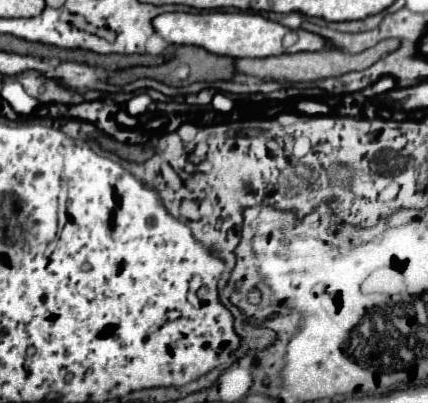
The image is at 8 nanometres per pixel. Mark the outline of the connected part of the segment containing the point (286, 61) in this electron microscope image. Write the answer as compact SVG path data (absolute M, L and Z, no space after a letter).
M385 39L377 43L371 49L365 49L361 53L343 53L341 49L323 49L315 53L295 53L295 55L279 55L279 57L265 57L265 59L237 59L237 71L245 75L257 75L257 77L271 77L275 81L319 81L327 77L339 77L343 73L359 71L359 69L369 69L379 61L379 57L385 57L387 53L399 49L399 41L395 39Z

